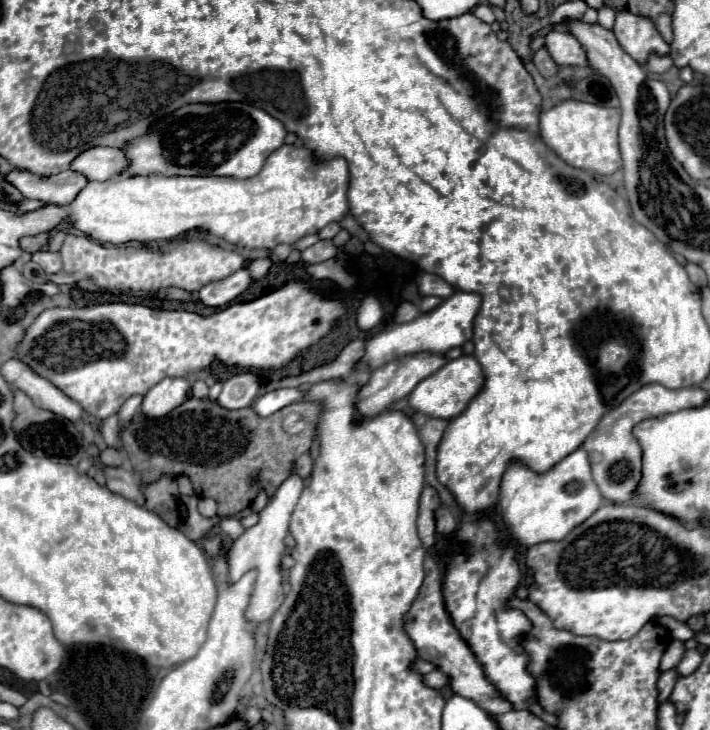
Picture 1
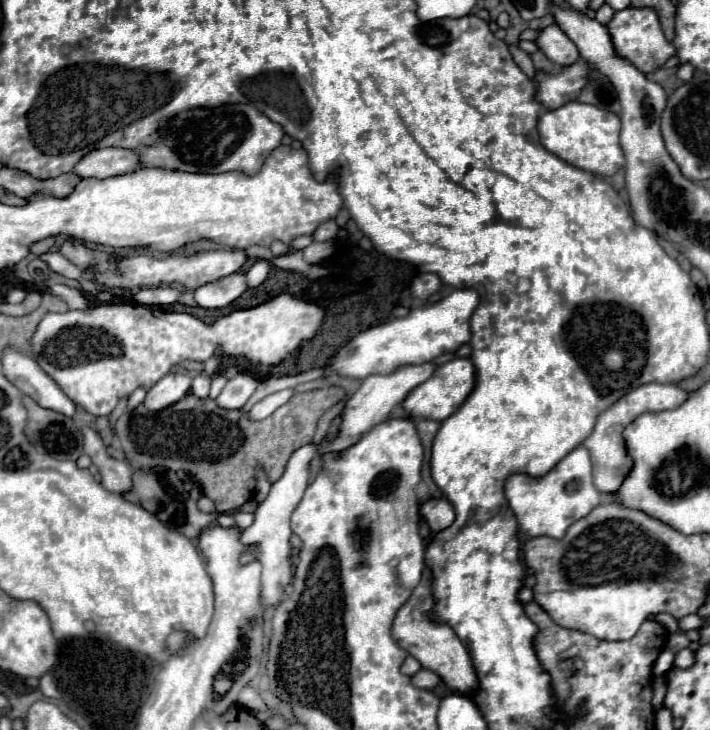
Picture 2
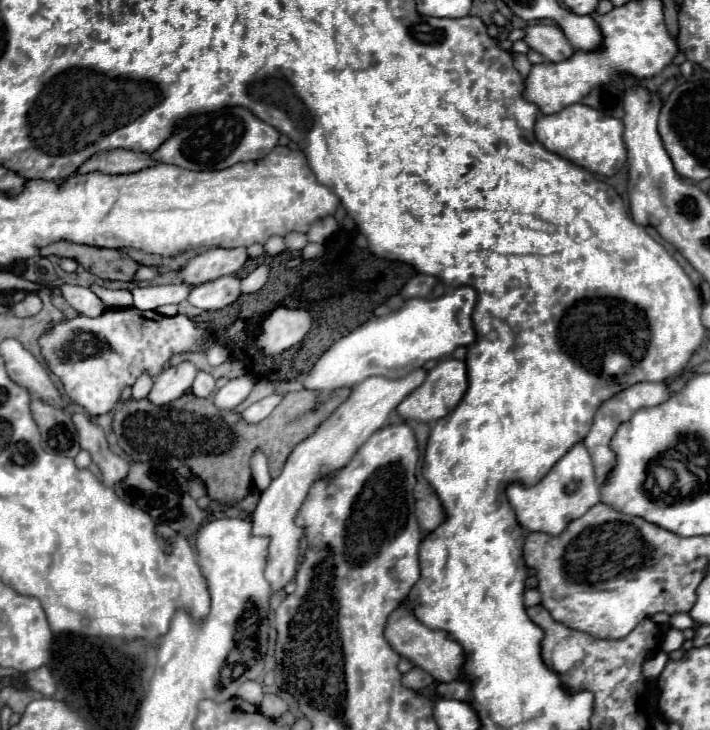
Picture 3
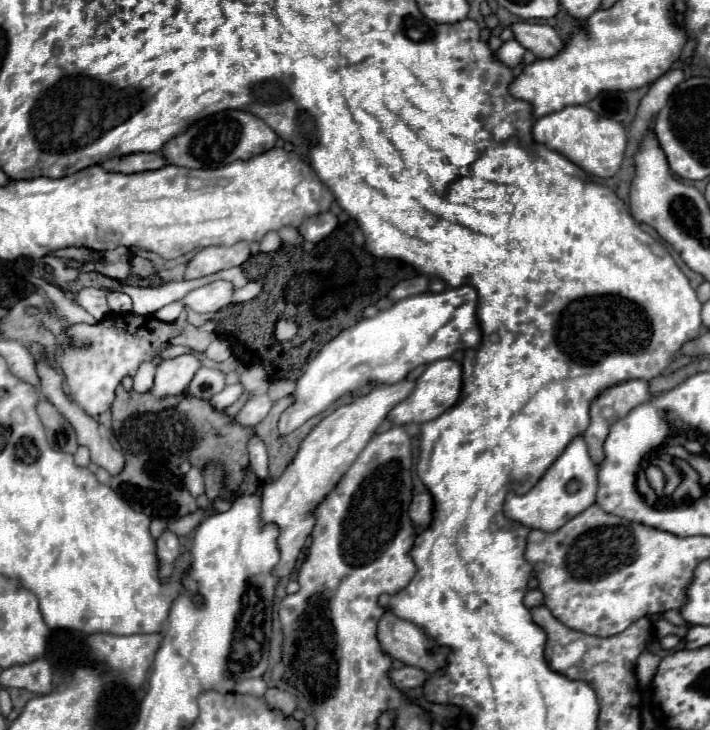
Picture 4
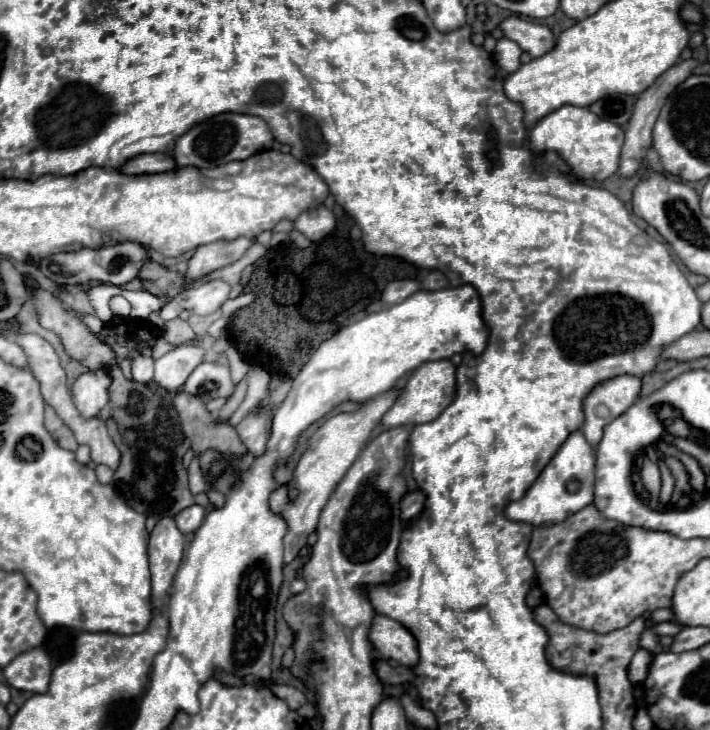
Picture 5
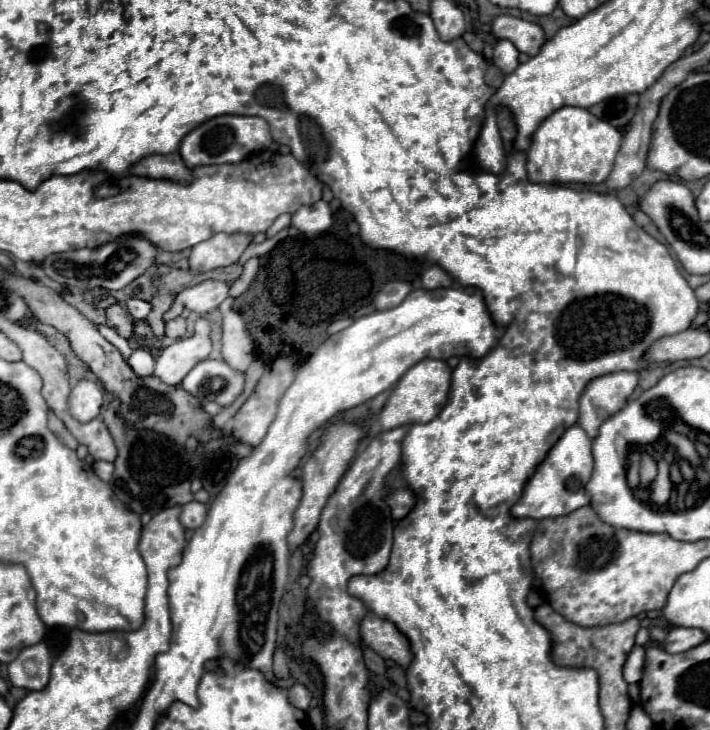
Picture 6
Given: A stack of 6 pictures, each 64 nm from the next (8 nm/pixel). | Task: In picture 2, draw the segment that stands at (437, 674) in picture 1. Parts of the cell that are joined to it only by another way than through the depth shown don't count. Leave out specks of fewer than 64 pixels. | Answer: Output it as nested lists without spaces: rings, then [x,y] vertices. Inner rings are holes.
[[[418,670],[414,676],[412,676],[412,684],[416,686],[416,688],[426,688],[426,690],[430,690],[430,688],[434,688],[436,684],[440,682],[440,676],[436,676],[434,672],[430,672],[430,670]]]

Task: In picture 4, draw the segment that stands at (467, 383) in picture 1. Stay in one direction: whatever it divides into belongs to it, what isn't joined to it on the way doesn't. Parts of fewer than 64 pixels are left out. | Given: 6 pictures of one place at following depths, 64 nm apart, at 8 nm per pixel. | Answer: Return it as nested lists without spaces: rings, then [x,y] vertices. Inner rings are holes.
[[[452,358],[446,360],[438,360],[426,366],[426,370],[414,380],[414,390],[410,392],[410,396],[406,400],[402,400],[400,404],[396,404],[390,414],[388,420],[396,426],[402,424],[424,424],[430,422],[434,418],[438,418],[442,412],[446,412],[448,408],[452,408],[458,402],[460,396],[460,388],[462,388],[462,368],[458,362],[454,362]]]

